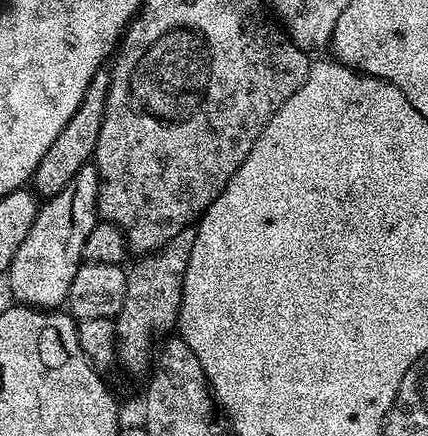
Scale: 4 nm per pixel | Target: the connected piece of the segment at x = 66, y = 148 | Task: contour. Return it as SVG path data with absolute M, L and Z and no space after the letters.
M100 68L93 76L93 80L89 80L89 88L85 88L85 96L81 96L81 104L77 104L77 112L69 116L69 124L65 124L65 128L57 132L57 140L49 144L45 156L41 156L41 164L37 164L33 179L33 190L36 195L44 199L57 196L57 192L61 192L61 188L65 188L65 184L69 184L69 180L73 180L73 176L77 176L77 172L81 172L81 168L94 159L97 136L101 136L101 124L105 116L110 83L111 72L107 68Z

